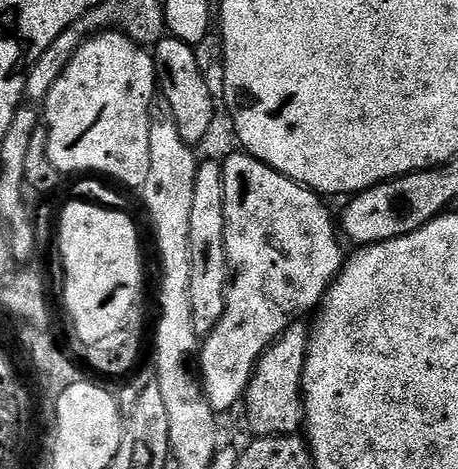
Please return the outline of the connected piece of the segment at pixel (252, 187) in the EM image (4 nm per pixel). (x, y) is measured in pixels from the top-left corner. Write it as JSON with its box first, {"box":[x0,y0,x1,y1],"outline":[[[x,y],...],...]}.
{"box":[197,150,345,413],"outline":[[[236,150],[228,160],[222,161],[225,186],[225,246],[230,280],[227,305],[221,322],[202,341],[197,364],[201,369],[201,383],[207,400],[216,413],[227,412],[242,401],[255,367],[264,352],[278,340],[279,335],[293,323],[302,321],[303,315],[314,313],[322,304],[335,275],[343,269],[345,251],[339,245],[337,220],[331,217],[320,193],[303,187],[288,176],[282,176],[255,156]]]}

